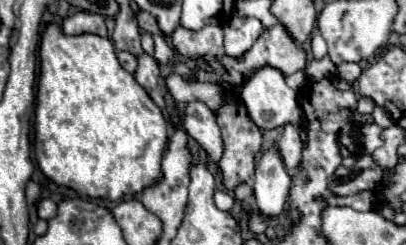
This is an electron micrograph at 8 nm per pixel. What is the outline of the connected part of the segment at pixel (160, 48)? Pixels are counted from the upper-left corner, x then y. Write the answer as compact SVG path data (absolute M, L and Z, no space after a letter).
M155 37L155 53L153 53L153 57L159 63L165 63L165 65L175 63L175 51L173 51L173 47L167 45L167 41L163 37Z

